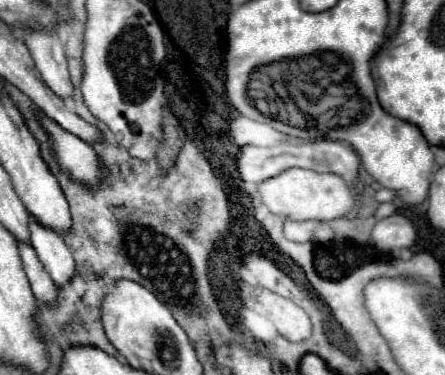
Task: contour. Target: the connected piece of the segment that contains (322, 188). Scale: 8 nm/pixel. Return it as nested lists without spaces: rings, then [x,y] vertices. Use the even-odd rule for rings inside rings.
[[[301,167],[285,169],[283,173],[261,181],[255,193],[259,195],[259,201],[273,215],[279,215],[283,219],[293,219],[293,221],[307,221],[307,219],[331,221],[337,217],[345,217],[355,205],[349,185],[339,175],[315,173],[315,171],[301,169]]]

